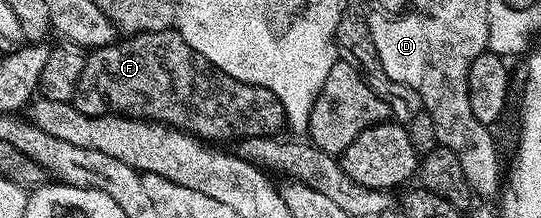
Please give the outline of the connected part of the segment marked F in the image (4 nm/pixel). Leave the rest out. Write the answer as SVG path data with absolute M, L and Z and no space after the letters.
M173 27L154 33L134 33L92 50L86 56L83 75L79 75L79 87L75 87L71 103L88 117L104 117L112 113L132 115L138 119L159 121L174 129L184 129L209 143L225 143L221 141L228 137L244 139L273 135L283 125L283 110L275 97L257 85L231 79L231 75L207 63L203 55L187 47L183 35Z

